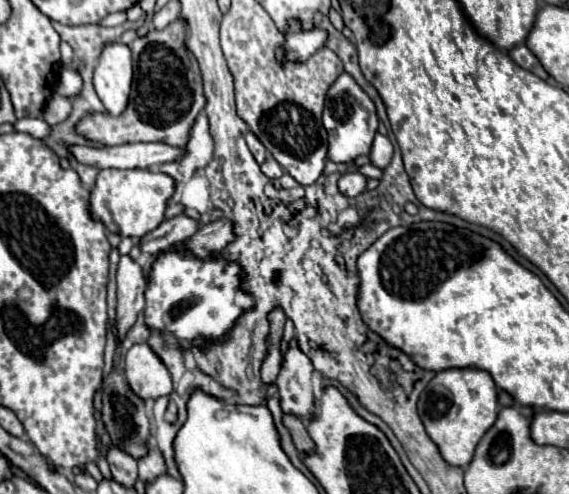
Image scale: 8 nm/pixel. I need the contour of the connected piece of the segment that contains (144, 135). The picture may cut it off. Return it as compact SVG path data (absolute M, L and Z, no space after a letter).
M176 19L162 31L150 29L144 37L136 37L130 49L134 59L134 85L126 111L118 117L108 113L86 115L86 119L76 123L76 131L88 141L106 147L138 141L186 145L194 119L206 107L198 61L186 51L186 23Z

